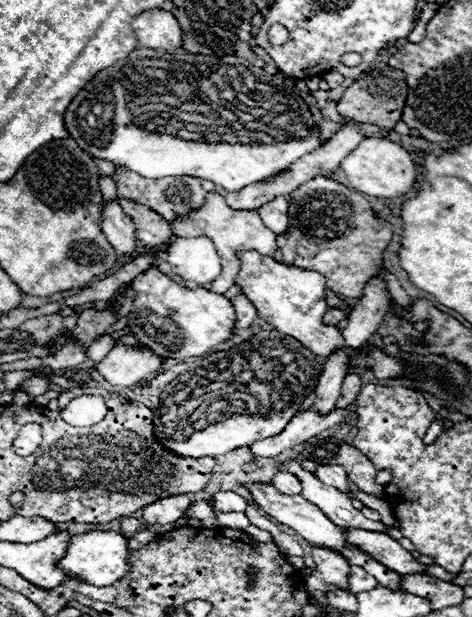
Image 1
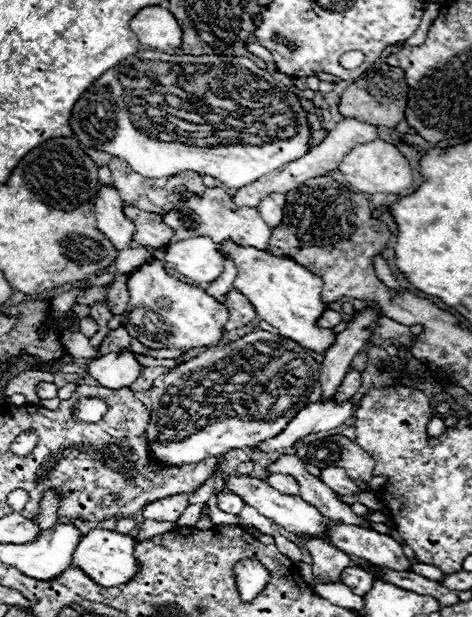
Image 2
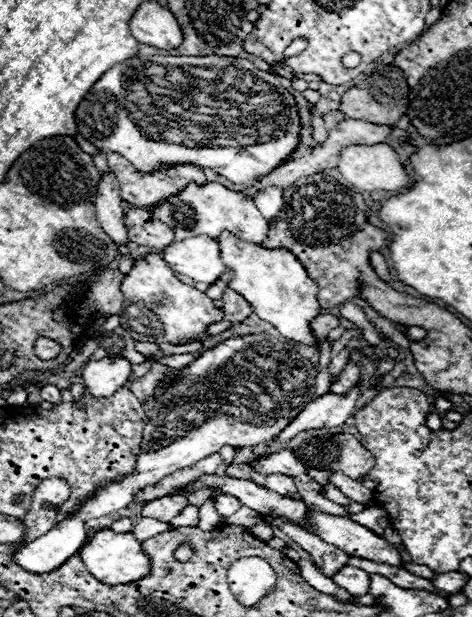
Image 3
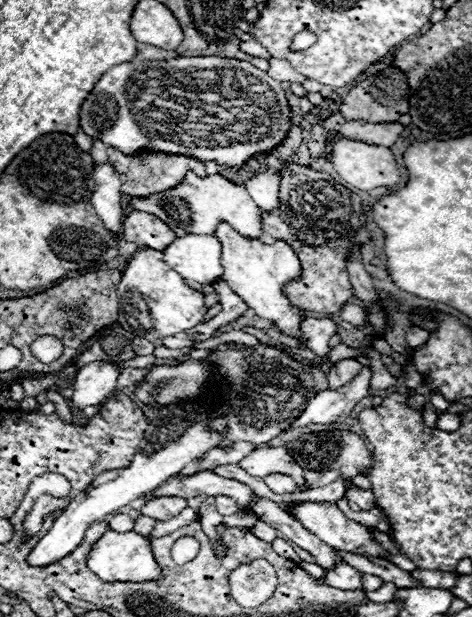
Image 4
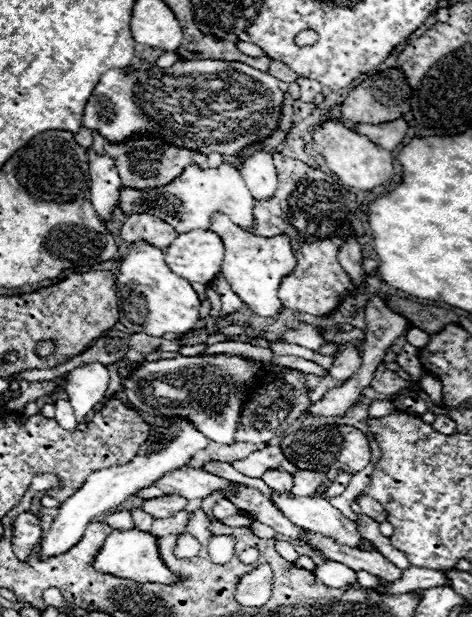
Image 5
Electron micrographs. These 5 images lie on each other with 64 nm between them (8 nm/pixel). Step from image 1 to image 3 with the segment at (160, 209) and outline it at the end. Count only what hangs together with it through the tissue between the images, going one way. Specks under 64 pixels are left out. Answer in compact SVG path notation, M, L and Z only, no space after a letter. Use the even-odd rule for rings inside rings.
M108 152L106 156L108 156L110 172L116 176L116 180L120 180L120 196L122 196L122 200L126 200L132 206L142 208L142 210L150 210L152 206L162 204L170 196L176 196L176 192L182 192L190 182L196 182L196 184L206 182L206 176L198 166L188 164L188 166L176 166L176 168L166 170L166 172L158 172L158 174L142 174L128 160L124 160L122 156L118 156L114 152Z

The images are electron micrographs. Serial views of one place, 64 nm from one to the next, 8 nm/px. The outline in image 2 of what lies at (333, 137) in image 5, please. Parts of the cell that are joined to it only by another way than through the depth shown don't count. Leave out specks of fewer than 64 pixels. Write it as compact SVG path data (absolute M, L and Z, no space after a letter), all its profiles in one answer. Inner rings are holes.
M372 140L372 144L358 144L352 148L338 168L348 184L362 194L400 194L402 190L410 188L412 184L412 168L410 162L404 158L404 154L384 140Z

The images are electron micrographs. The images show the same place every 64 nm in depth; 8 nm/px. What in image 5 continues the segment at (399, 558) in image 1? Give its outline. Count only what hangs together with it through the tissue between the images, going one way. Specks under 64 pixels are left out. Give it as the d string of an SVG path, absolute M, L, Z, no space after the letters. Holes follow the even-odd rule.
M272 494L274 504L282 510L284 516L288 516L296 526L304 530L318 532L322 536L332 538L340 546L358 548L362 544L362 534L358 532L356 522L348 520L344 514L340 514L338 508L334 508L324 498L302 498L286 494Z

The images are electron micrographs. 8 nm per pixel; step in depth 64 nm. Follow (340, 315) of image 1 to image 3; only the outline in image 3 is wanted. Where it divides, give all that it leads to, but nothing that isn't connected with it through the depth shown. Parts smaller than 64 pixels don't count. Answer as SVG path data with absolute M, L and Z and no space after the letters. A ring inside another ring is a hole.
M320 314L320 316L316 316L316 320L310 322L310 328L316 332L316 336L326 338L328 332L330 332L332 328L336 328L338 324L340 324L340 320L338 320L334 314Z

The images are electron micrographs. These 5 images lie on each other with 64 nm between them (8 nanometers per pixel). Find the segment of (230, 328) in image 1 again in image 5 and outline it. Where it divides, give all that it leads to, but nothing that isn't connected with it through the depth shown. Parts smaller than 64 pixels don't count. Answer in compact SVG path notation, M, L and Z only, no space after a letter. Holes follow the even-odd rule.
M136 242L124 254L118 268L118 304L120 322L130 334L148 334L162 338L164 334L180 334L196 326L200 320L200 298L188 280L176 276L164 262L164 252L150 244Z

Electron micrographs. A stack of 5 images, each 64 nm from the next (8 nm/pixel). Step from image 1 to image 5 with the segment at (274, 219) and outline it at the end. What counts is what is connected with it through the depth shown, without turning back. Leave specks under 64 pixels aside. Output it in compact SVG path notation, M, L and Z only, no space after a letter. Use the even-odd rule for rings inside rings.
M254 152L242 164L242 176L256 200L270 200L278 186L276 168L272 162L272 154L268 152Z

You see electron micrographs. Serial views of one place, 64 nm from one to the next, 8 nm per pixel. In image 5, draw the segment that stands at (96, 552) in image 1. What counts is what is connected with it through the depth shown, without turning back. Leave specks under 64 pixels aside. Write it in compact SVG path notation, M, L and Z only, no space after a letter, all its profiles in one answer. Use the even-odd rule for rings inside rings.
M136 528L132 530L114 530L112 534L106 536L100 552L94 558L92 564L98 572L112 574L118 578L134 580L134 582L158 582L158 584L172 584L176 582L176 576L164 566L160 554L158 554L158 544L156 538L150 536L148 532L140 532Z

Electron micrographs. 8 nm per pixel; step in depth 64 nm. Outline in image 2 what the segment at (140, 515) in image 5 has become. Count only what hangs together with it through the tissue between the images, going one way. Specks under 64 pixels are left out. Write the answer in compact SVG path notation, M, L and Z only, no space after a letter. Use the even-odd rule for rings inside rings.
M144 520L144 522L140 524L138 538L140 538L140 540L148 540L148 538L152 538L152 536L160 536L160 534L164 534L164 532L170 532L170 530L174 530L174 528L176 528L174 522L172 522L172 524L160 524L160 522Z

